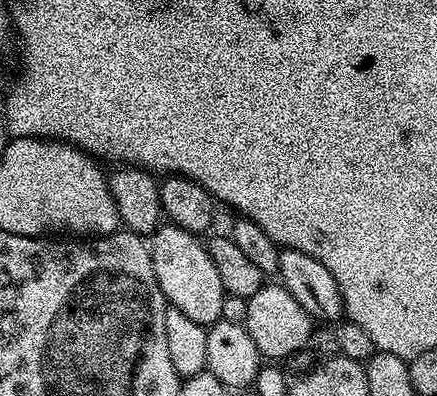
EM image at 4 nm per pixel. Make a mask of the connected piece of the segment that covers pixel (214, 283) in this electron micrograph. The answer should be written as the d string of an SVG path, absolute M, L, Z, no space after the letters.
M161 225L154 232L155 239L156 244L153 242L150 247L154 277L165 300L186 317L190 317L192 323L211 325L220 322L222 301L226 292L222 285L222 277L201 236L191 235L184 227Z

